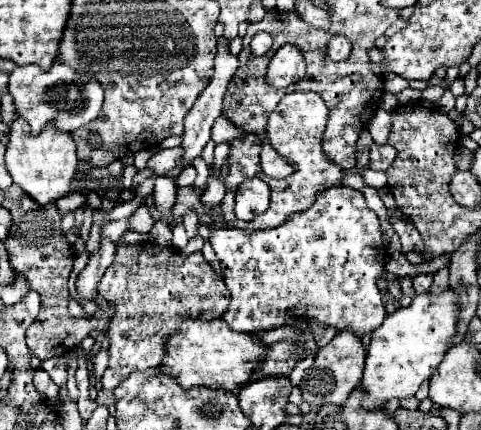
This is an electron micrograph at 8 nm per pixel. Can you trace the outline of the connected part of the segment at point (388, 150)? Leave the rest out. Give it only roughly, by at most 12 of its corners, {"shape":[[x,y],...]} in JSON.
{"shape":[[370,145],[370,167],[386,171],[396,159],[392,145]]}

